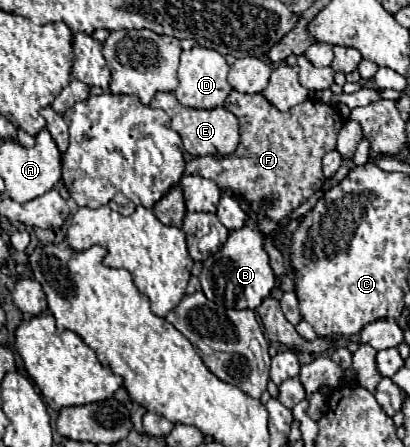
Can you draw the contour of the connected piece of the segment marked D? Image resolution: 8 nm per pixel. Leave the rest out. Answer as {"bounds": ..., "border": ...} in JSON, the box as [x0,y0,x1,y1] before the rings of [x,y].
{"bounds":[175,46,233,108],"border":[[[193,46],[191,50],[183,50],[179,64],[179,86],[175,90],[175,96],[183,106],[189,108],[217,108],[225,102],[225,98],[233,90],[231,84],[227,82],[227,74],[229,74],[229,64],[219,52],[203,46]]]}

